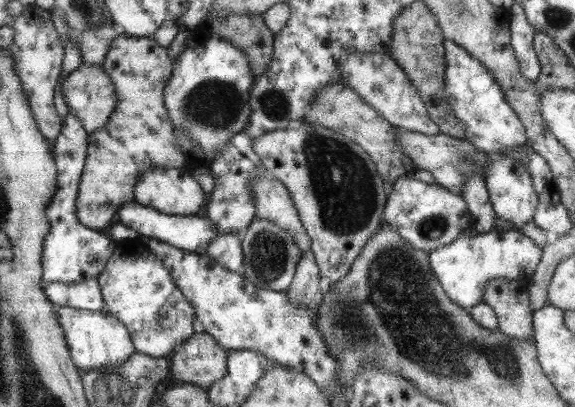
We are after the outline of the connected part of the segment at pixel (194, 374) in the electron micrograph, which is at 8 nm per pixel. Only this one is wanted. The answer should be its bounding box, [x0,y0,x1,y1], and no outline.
[171,332,227,389]

